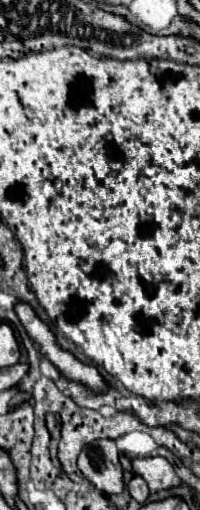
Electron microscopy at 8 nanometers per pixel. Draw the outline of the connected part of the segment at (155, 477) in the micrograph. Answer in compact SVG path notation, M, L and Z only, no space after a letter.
M161 456L155 458L135 458L133 460L133 472L139 474L147 486L151 486L151 492L169 490L181 484L179 476L175 474L175 468L169 466L169 462Z

